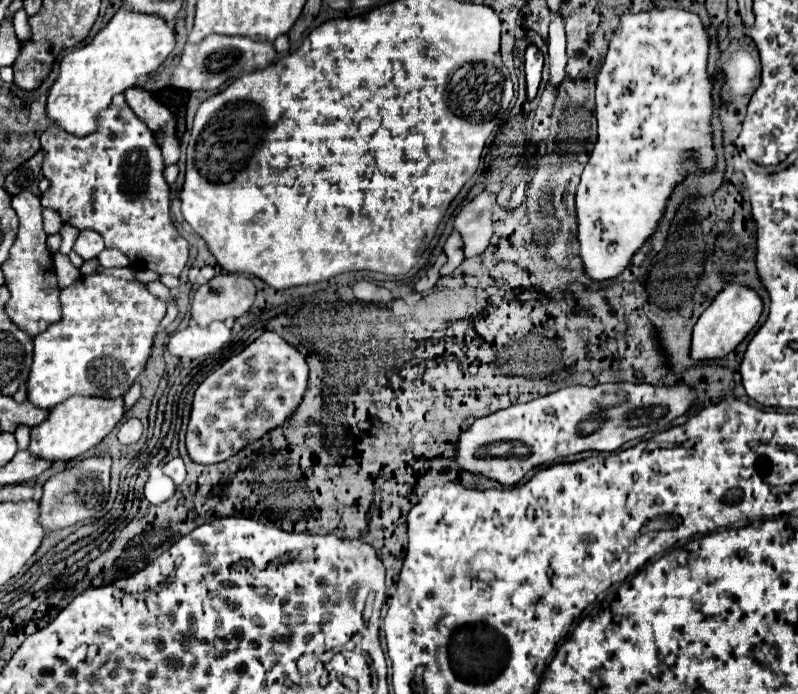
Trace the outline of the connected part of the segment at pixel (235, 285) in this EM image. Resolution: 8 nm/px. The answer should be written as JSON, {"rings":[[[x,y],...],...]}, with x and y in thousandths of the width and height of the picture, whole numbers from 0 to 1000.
{"rings":[[[274,395],[249,412],[239,435],[239,461],[259,470],[267,461],[294,461],[312,450],[320,432],[320,409],[305,395]]]}

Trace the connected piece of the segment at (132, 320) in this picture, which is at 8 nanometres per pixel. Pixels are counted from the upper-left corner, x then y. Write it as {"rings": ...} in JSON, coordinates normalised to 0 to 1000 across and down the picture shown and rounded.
{"rings":[[[114,395],[76,418],[76,444],[79,461],[41,490],[44,510],[34,548],[34,573],[44,585],[64,591],[91,568],[154,571],[182,533],[194,476],[209,450],[207,435],[172,403]]]}

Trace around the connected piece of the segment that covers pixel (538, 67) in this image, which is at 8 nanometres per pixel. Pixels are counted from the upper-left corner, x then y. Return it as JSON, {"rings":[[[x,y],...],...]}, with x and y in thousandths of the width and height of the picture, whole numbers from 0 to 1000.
{"rings":[[[663,66],[658,75],[658,115],[660,115],[660,144],[668,144],[675,118],[678,118],[678,101],[680,101],[680,78],[673,72],[673,66]]]}

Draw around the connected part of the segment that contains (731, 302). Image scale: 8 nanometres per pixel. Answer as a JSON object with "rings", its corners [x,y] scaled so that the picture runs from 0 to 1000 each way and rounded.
{"rings":[[[911,409],[891,435],[891,441],[878,452],[868,473],[868,493],[866,493],[866,516],[871,522],[878,519],[901,519],[919,507],[936,481],[946,473],[956,450],[954,429],[939,415],[929,409]]]}

